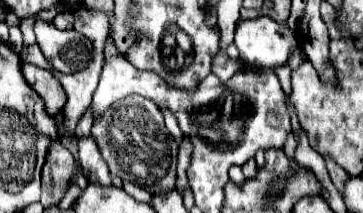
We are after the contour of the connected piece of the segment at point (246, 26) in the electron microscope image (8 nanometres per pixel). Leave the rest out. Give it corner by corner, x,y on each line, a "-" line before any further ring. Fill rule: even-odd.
270,17
240,21
234,43
242,63
262,67
286,65
298,45
296,33
288,25
276,25

